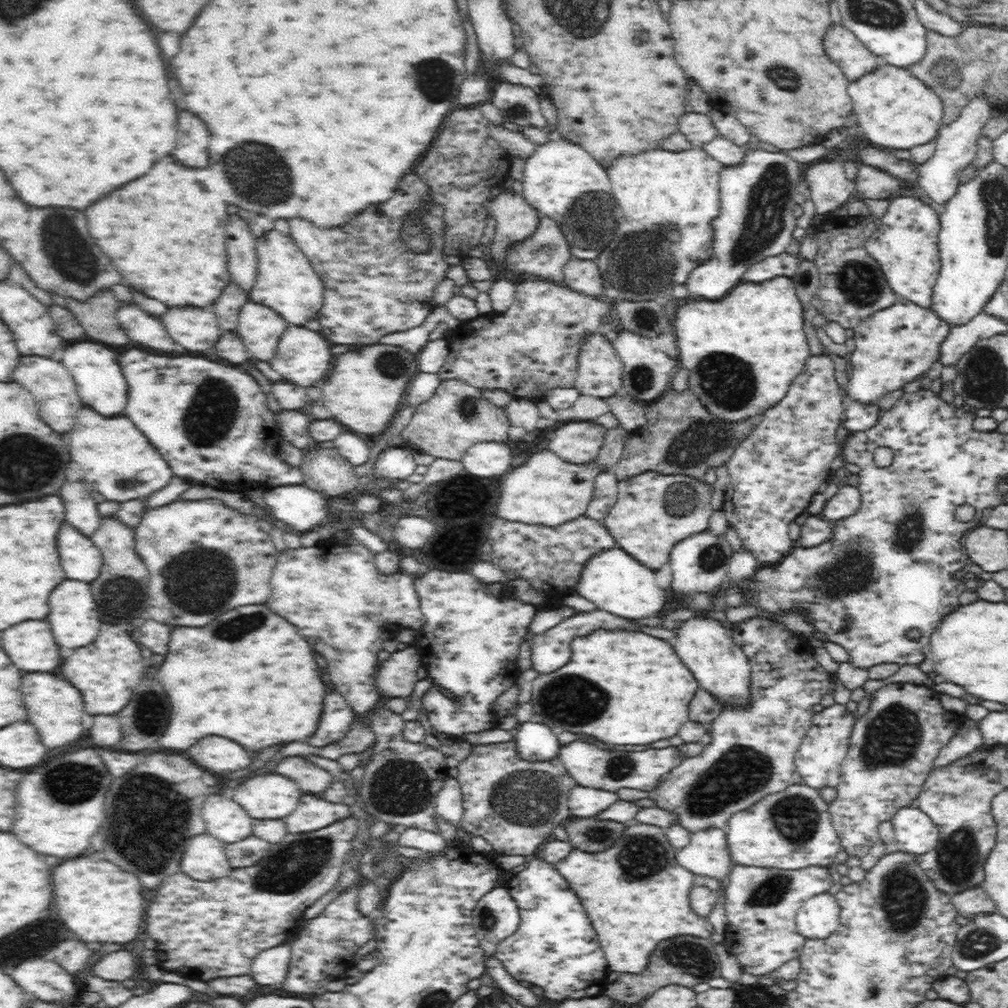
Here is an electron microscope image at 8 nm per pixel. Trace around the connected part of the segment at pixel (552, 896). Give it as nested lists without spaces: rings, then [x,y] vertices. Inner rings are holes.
[[[537,857],[528,859],[528,866],[515,874],[516,876],[513,875],[505,885],[508,893],[514,899],[514,903],[518,905],[520,922],[516,932],[498,944],[493,956],[496,956],[496,959],[506,966],[506,970],[510,974],[518,974],[518,976],[514,976],[516,980],[526,980],[526,982],[532,982],[532,984],[544,988],[544,992],[550,1000],[560,1002],[560,1000],[571,1000],[572,996],[574,996],[574,1000],[582,1000],[582,996],[602,996],[602,988],[606,988],[606,980],[610,980],[610,976],[606,976],[606,958],[604,958],[604,952],[602,952],[598,940],[594,940],[594,928],[590,924],[590,918],[586,916],[580,899],[572,891],[567,880],[554,865]],[[568,974],[580,974],[582,978],[566,980]]]

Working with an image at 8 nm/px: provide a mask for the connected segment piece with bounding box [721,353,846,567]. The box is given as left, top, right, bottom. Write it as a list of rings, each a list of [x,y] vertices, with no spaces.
[[[828,353],[814,355],[806,360],[805,371],[790,385],[789,392],[775,407],[764,411],[756,421],[752,432],[738,444],[726,466],[730,472],[731,484],[725,491],[722,506],[726,521],[740,536],[742,549],[752,554],[759,566],[774,567],[796,545],[788,536],[792,521],[801,521],[812,496],[818,493],[820,485],[828,482],[831,462],[842,453],[842,445],[836,439],[836,430],[843,419],[846,402],[842,402],[842,388],[834,376],[834,363]]]

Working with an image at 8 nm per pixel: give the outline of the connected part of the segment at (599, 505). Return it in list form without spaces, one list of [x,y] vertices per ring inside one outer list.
[[[601,472],[593,487],[593,498],[587,506],[585,516],[602,522],[610,509],[616,504],[619,481],[613,472]]]

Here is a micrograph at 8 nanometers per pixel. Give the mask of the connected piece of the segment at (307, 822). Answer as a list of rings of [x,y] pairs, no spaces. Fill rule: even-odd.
[[[303,794],[300,802],[285,819],[289,833],[303,833],[324,828],[333,822],[352,815],[350,806],[344,803],[332,804],[313,794]]]

